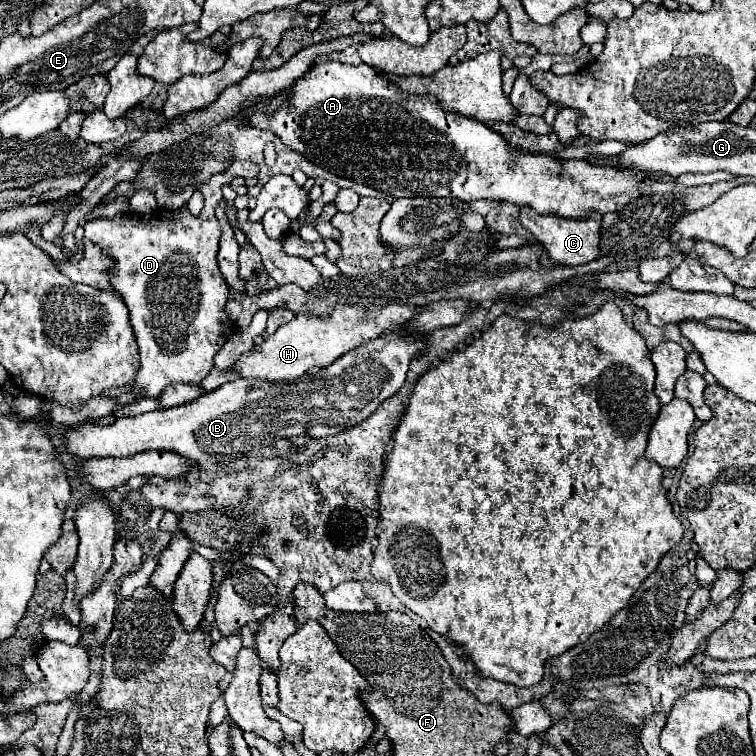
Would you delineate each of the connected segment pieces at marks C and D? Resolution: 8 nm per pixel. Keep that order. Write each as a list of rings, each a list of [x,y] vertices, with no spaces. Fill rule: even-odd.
[[[521,208],[521,224],[547,248],[549,258],[555,264],[579,266],[599,258],[599,240],[601,240],[601,214],[591,214],[585,220],[569,220],[555,214],[541,216],[531,208]]]
[[[227,170],[215,174],[199,190],[205,196],[201,214],[189,214],[189,210],[153,210],[147,214],[123,212],[115,218],[93,218],[85,222],[85,238],[101,248],[101,252],[113,258],[113,266],[107,270],[111,286],[123,296],[129,312],[131,326],[139,344],[141,366],[131,390],[141,390],[143,398],[157,398],[169,384],[199,384],[213,368],[213,358],[225,340],[237,330],[227,318],[223,306],[227,302],[229,286],[217,266],[217,250],[221,224],[215,216],[215,206],[221,202],[221,186],[235,176]]]

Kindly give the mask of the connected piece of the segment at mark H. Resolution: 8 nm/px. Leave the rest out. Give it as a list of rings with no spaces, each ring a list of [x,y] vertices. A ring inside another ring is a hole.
[[[337,306],[329,318],[313,318],[307,314],[297,314],[289,324],[283,324],[273,336],[263,340],[263,346],[253,346],[249,354],[243,354],[229,370],[237,372],[241,378],[255,378],[265,382],[293,382],[307,374],[309,368],[325,368],[335,362],[345,352],[357,348],[363,342],[369,342],[389,330],[395,330],[409,318],[415,318],[417,312],[413,306],[383,306],[363,310],[359,306]]]

